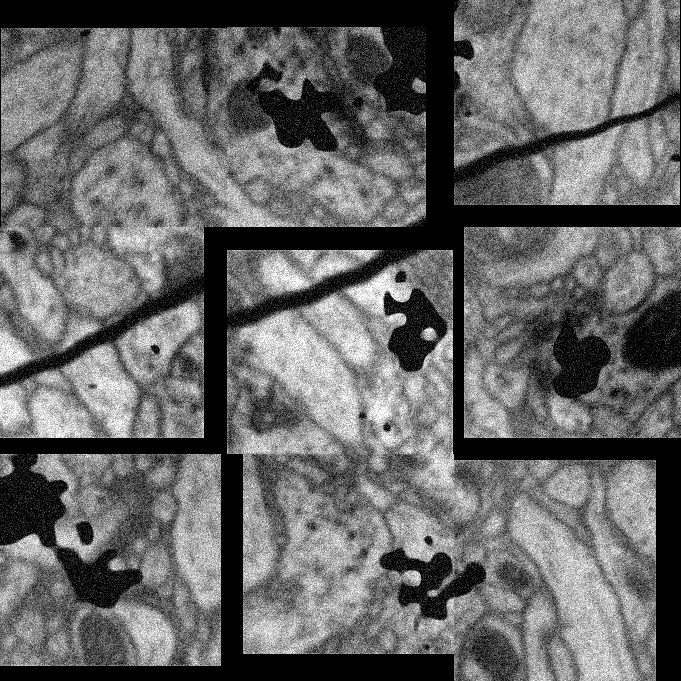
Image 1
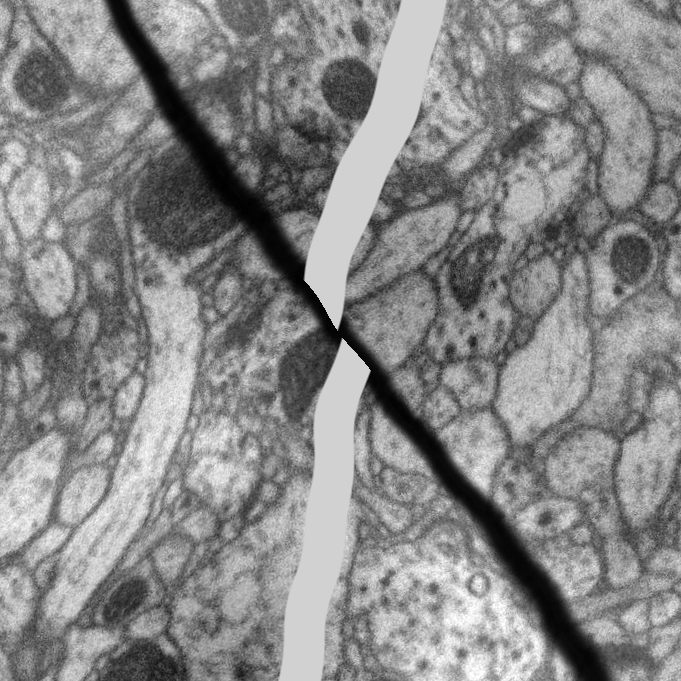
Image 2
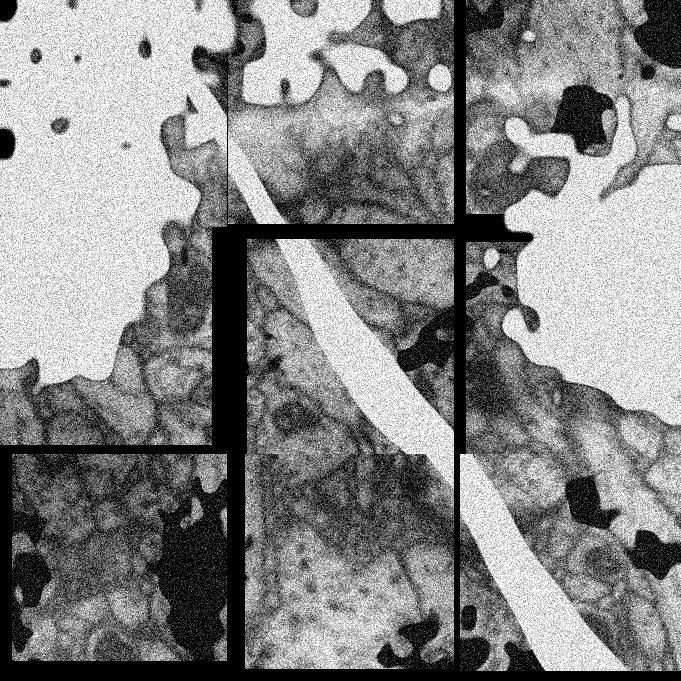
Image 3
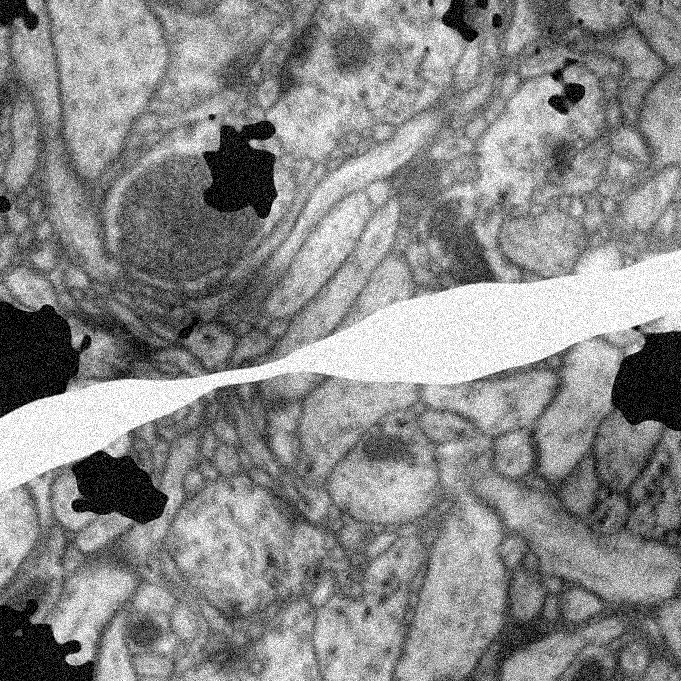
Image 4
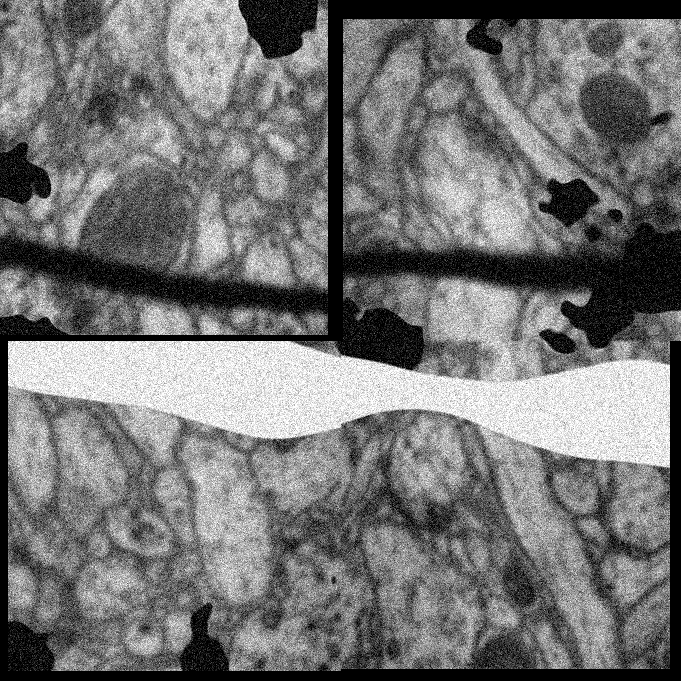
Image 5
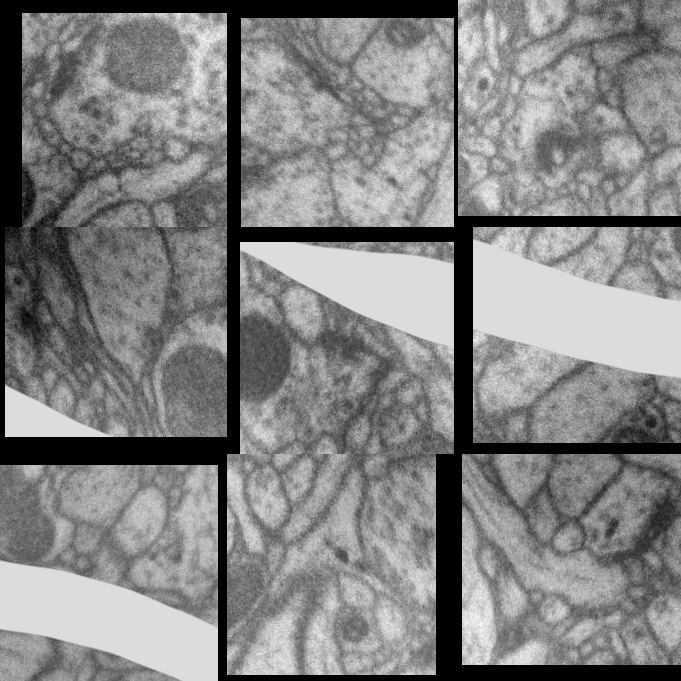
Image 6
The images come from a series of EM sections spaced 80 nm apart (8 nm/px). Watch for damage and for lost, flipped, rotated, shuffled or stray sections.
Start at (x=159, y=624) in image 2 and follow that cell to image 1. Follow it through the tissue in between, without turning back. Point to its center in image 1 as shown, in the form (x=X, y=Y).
(x=498, y=600)

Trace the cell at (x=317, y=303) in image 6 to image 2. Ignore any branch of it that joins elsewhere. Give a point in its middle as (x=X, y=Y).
(x=49, y=270)

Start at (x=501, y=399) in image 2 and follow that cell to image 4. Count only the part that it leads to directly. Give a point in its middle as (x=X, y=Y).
(x=590, y=371)

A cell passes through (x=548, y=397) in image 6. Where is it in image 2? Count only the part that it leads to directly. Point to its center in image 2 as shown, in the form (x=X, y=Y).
(x=372, y=339)

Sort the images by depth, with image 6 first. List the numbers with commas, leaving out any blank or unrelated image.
6, 4, 1, 3, 5, 2

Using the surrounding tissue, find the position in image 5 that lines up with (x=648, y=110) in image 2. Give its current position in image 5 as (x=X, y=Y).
(x=358, y=108)

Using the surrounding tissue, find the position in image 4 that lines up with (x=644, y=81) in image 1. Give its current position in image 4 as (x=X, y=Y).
(x=29, y=69)

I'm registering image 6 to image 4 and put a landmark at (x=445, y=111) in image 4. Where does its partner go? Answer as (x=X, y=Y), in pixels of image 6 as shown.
(x=463, y=107)

